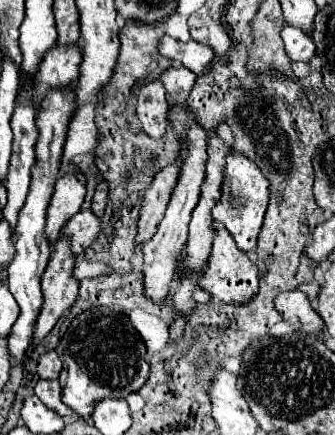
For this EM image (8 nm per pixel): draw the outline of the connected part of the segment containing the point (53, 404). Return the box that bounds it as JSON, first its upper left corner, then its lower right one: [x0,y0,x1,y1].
[35,379,73,417]

